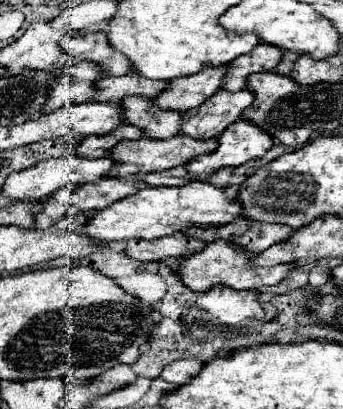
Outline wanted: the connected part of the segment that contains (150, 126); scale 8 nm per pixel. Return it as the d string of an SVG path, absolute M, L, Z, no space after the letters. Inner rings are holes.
M126 97L122 101L122 109L124 109L124 123L142 129L142 133L150 139L170 139L178 135L182 115L162 111L152 103L152 99Z

